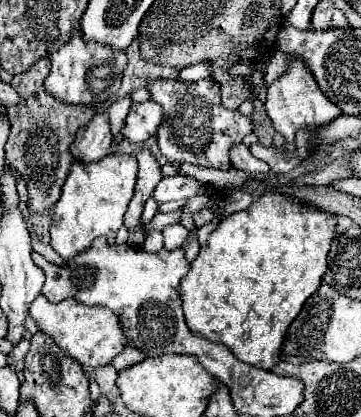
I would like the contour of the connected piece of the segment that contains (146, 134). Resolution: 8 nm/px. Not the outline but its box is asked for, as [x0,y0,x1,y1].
[122,100,164,142]

